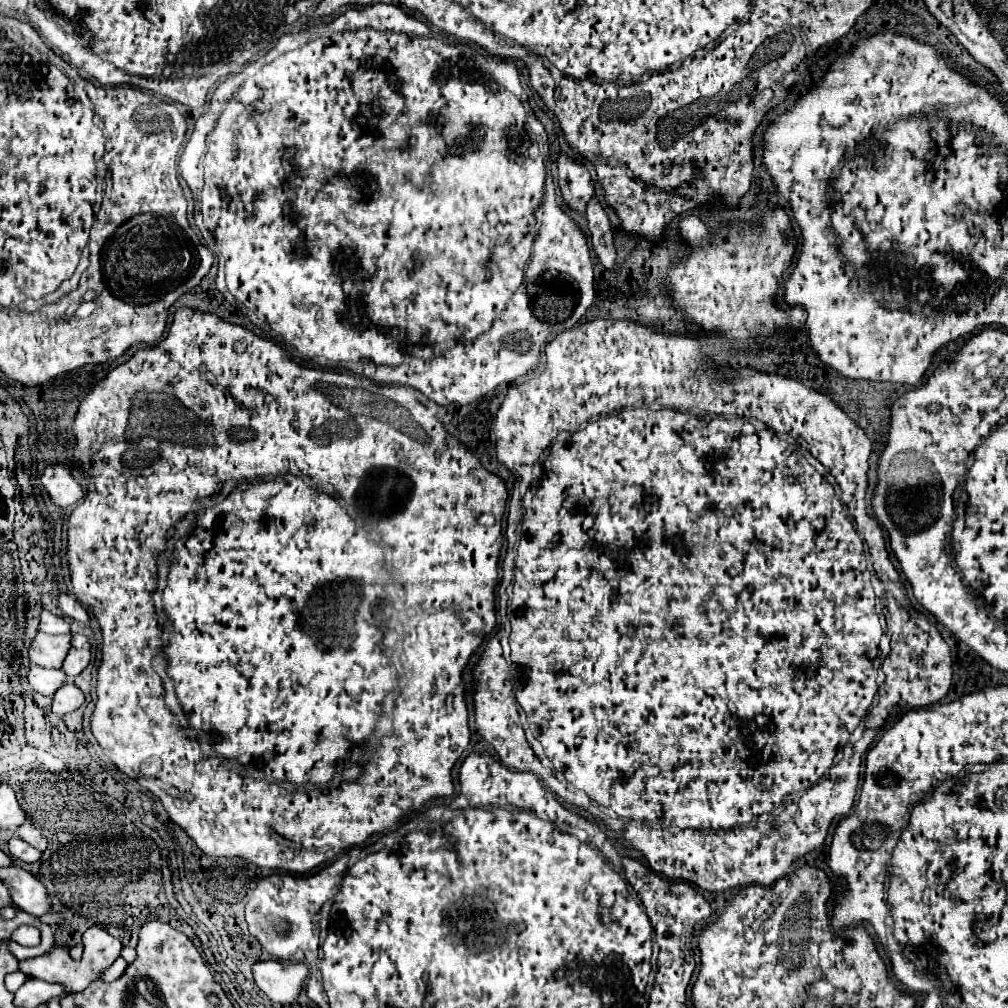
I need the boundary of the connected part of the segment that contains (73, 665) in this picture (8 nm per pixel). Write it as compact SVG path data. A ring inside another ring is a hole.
M72 634L72 646L68 650L68 656L62 664L62 672L66 676L78 676L86 664L90 662L90 642L82 634Z

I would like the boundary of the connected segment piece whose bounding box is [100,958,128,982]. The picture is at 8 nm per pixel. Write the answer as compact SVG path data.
M118 958L112 966L108 966L102 974L100 974L100 980L102 982L112 982L112 980L116 980L116 978L120 978L120 974L126 970L126 960L122 960L122 958Z

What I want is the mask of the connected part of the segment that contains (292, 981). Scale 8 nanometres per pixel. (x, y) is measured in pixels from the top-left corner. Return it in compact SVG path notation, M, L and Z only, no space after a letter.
M266 960L258 962L252 968L254 980L258 988L274 1002L292 1004L298 1000L304 980L308 978L310 970L306 964L288 964Z

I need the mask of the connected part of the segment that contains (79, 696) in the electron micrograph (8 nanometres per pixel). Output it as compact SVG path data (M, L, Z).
M70 678L52 696L52 712L60 716L78 710L82 704L84 704L84 694Z

